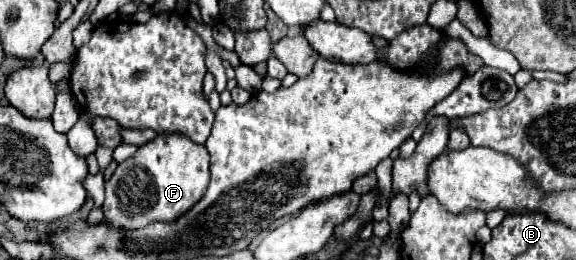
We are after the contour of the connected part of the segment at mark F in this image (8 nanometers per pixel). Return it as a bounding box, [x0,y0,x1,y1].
[104,134,210,230]

